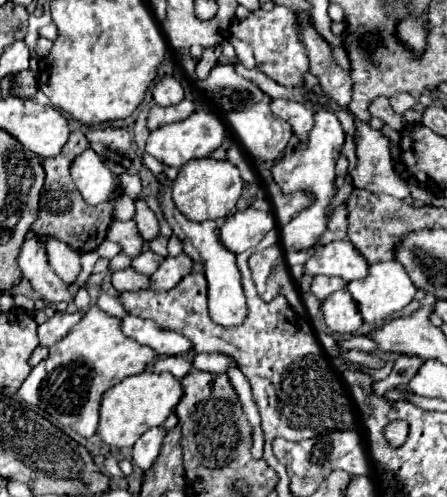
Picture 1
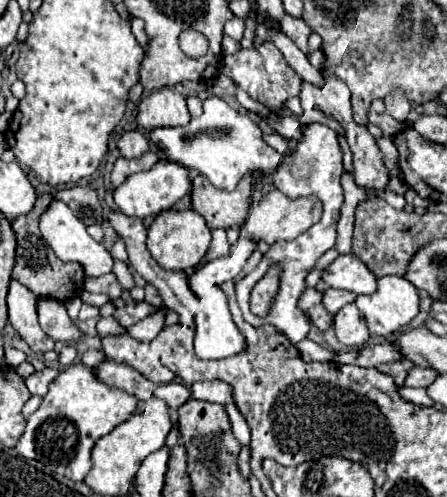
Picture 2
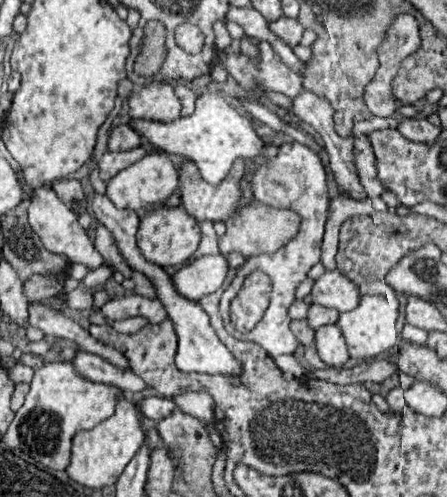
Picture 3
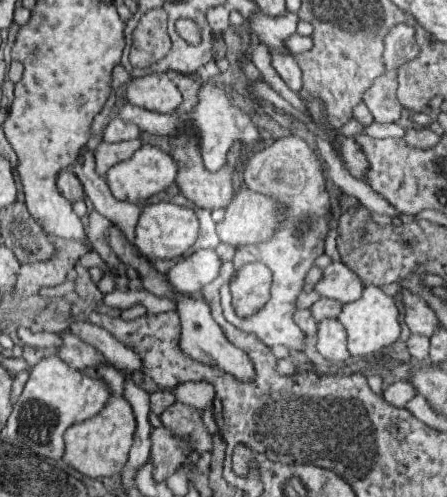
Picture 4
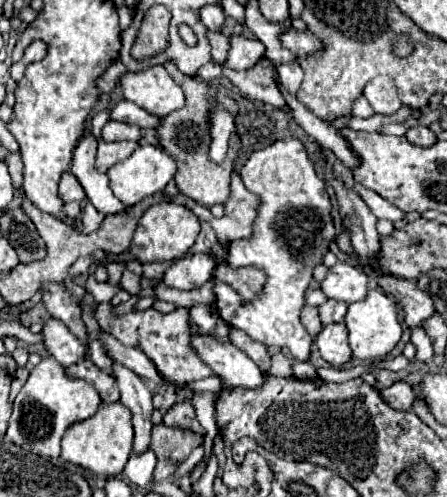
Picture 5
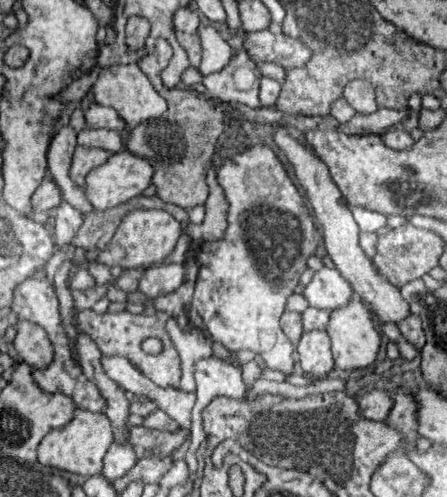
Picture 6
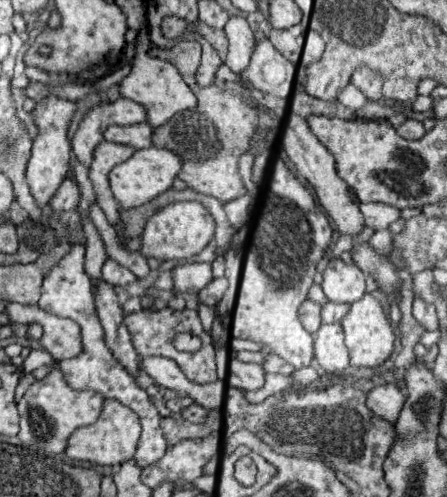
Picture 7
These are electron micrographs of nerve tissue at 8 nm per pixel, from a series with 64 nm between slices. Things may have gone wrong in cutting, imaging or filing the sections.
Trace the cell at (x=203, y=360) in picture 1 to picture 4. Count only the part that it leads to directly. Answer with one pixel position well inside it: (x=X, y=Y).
(x=201, y=395)

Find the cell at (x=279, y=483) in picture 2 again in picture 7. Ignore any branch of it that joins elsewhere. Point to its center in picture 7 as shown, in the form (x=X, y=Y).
(x=303, y=488)

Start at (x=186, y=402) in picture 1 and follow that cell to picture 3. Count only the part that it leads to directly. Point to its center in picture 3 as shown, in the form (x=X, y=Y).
(x=185, y=435)

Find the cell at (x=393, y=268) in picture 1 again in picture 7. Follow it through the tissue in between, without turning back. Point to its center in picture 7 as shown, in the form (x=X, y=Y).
(x=370, y=340)

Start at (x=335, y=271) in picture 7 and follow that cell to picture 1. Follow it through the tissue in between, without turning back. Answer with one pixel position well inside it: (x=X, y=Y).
(x=338, y=259)

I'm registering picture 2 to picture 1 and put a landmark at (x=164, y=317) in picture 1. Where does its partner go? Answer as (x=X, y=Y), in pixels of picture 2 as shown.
(x=148, y=365)

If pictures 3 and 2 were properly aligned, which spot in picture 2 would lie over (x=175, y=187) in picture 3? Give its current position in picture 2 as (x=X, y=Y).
(x=185, y=192)

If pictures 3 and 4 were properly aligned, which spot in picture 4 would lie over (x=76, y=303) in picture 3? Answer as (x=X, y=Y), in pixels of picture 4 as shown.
(x=75, y=295)

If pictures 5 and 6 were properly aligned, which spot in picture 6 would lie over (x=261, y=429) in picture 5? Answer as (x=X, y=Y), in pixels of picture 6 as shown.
(x=239, y=435)

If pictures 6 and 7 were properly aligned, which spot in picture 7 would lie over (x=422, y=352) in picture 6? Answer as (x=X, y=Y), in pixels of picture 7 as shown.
(x=436, y=344)

